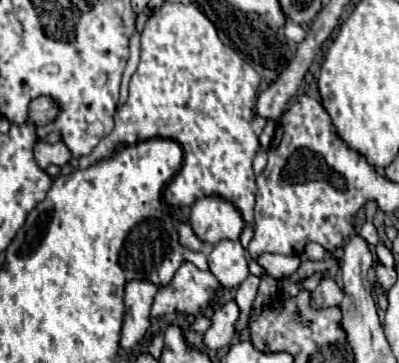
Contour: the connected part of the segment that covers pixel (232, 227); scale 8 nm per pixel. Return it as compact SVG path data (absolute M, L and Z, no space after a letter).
M221 197L199 199L189 213L193 233L203 241L217 245L223 239L239 239L245 223L239 211Z

